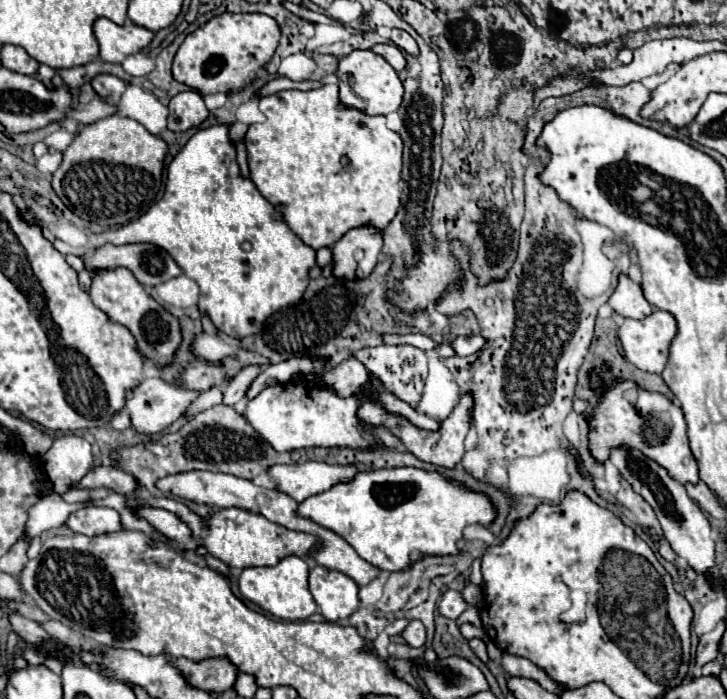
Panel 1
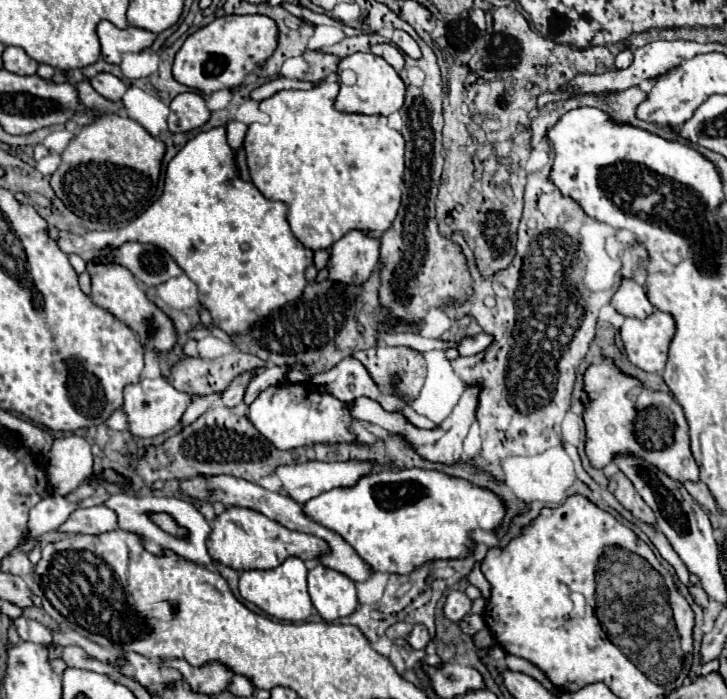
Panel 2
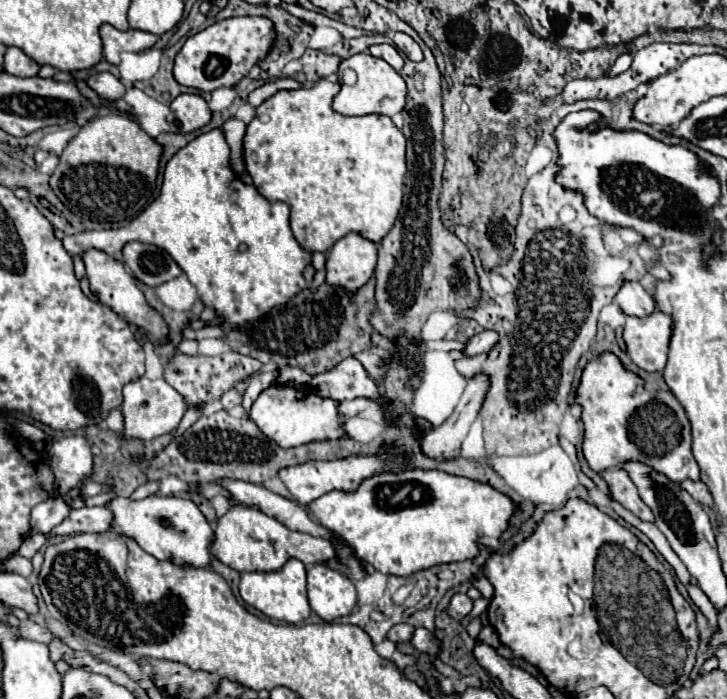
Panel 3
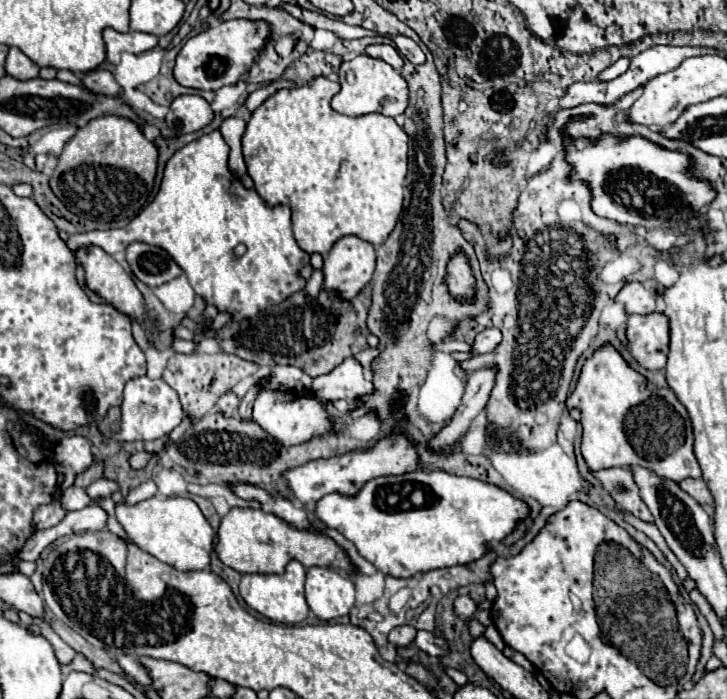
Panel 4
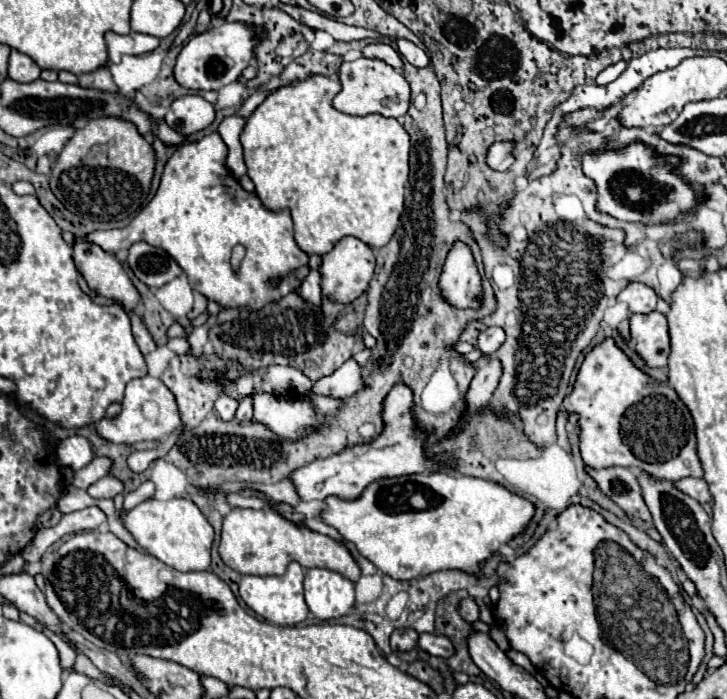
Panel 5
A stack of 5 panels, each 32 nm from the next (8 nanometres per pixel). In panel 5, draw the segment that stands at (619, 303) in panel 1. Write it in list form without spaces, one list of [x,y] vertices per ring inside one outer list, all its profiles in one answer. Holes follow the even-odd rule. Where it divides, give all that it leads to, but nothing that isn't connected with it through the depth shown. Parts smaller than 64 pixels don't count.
[[[632,282],[628,284],[620,294],[618,294],[620,302],[626,302],[630,312],[640,312],[640,314],[648,314],[652,310],[656,310],[658,304],[658,294],[654,292],[652,286],[640,284],[640,282]]]

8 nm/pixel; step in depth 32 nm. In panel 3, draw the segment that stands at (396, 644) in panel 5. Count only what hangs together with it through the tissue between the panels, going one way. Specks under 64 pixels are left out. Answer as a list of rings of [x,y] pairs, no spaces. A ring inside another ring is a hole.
[[[396,624],[388,632],[388,640],[392,640],[394,644],[410,642],[412,636],[414,636],[414,626],[410,626],[410,624]]]

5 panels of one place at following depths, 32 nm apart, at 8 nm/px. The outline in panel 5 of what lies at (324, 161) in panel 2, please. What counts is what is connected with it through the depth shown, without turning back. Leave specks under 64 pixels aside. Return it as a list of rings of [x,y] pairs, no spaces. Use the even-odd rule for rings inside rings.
[[[320,74],[286,84],[266,96],[246,120],[240,136],[248,176],[256,184],[262,206],[270,212],[290,210],[296,244],[302,252],[318,256],[328,254],[344,236],[356,236],[370,248],[386,246],[404,210],[404,184],[410,172],[410,134],[404,126],[396,118],[384,118],[380,114],[362,118],[338,112],[332,106],[336,92],[340,92],[340,82]]]

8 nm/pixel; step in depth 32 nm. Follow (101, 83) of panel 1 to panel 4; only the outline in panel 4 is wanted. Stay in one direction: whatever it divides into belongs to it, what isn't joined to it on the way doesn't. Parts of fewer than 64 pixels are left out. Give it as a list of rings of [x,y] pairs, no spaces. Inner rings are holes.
[[[94,70],[88,74],[80,76],[84,88],[92,90],[92,92],[108,92],[108,96],[118,96],[122,90],[116,84],[114,76],[108,70]]]

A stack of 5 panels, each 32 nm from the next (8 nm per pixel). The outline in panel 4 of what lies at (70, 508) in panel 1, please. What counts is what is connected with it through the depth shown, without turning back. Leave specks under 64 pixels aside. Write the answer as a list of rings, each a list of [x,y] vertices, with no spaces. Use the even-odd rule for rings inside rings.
[[[54,500],[52,504],[42,506],[42,508],[36,510],[36,514],[34,514],[34,526],[36,526],[38,530],[40,530],[40,528],[52,528],[52,526],[56,526],[64,516],[66,516],[66,512],[62,510],[60,502]]]

